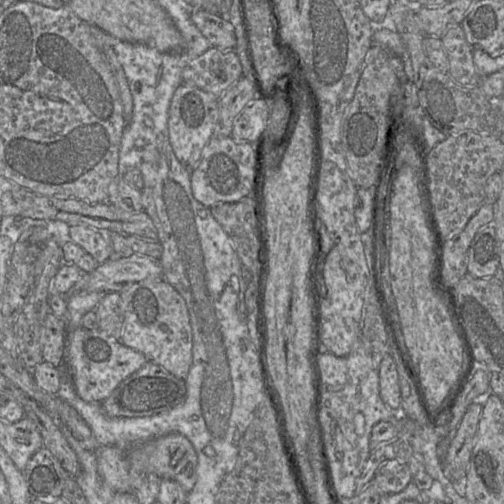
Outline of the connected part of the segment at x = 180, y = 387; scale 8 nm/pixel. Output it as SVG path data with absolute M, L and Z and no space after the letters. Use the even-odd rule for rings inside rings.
M147 361L139 370L124 379L111 395L101 402L101 406L110 417L146 417L177 407L183 403L185 397L185 379L177 378L162 366Z

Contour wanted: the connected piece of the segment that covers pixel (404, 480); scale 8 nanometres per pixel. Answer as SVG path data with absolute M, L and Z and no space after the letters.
M392 459L380 466L369 484L375 485L384 495L401 492L411 481L407 462Z

